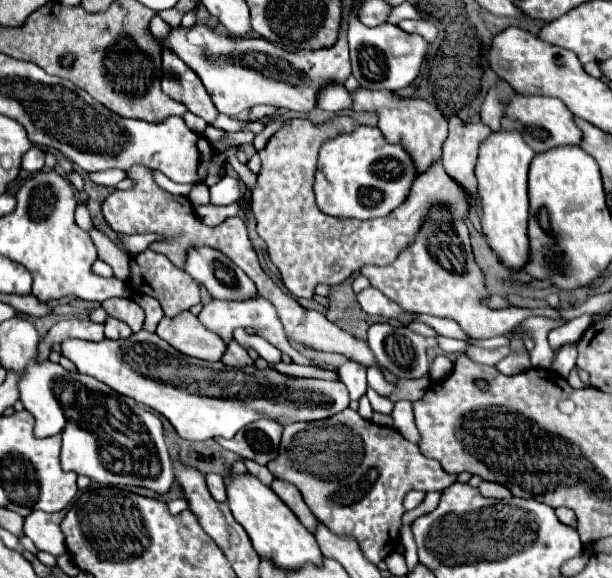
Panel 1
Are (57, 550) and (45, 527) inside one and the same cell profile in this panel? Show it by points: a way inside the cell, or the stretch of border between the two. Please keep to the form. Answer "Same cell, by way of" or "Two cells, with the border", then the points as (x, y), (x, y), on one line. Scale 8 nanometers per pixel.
Same cell, by way of (55, 539)

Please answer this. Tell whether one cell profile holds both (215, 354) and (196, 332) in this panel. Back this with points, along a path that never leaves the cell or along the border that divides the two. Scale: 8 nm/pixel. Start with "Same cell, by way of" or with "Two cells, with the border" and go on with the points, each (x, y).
Same cell, by way of (212, 341)

